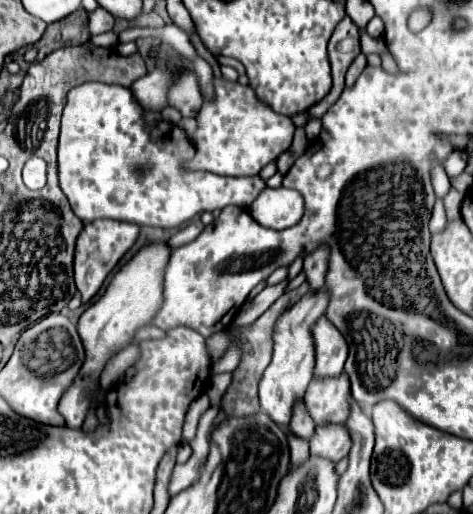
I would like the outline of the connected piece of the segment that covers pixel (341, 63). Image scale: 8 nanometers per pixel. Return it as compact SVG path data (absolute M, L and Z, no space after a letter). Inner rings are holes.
M346 16L334 30L330 44L328 44L328 54L332 62L332 88L330 92L318 103L308 110L308 120L320 118L330 106L332 106L342 94L345 87L345 74L352 60L360 54L360 30L358 26Z

